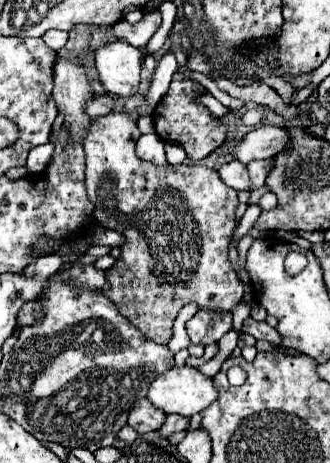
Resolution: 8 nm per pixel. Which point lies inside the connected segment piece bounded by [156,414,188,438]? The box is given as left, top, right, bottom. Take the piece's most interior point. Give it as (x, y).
(172, 425)

